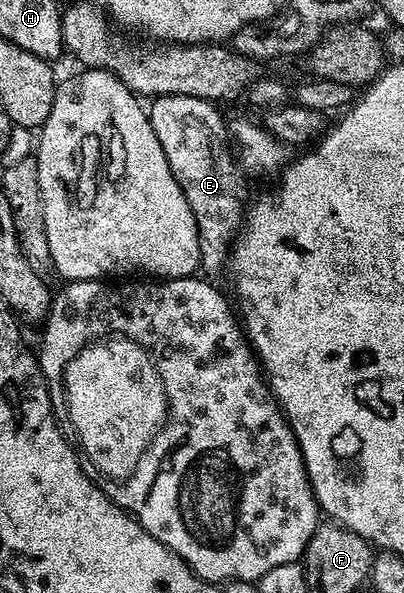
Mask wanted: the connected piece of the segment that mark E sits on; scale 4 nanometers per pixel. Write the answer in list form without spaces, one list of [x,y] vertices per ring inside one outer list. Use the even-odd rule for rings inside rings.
[[[186,95],[157,97],[147,106],[154,135],[158,135],[162,151],[166,151],[166,163],[170,163],[174,179],[178,179],[178,187],[182,187],[190,211],[194,211],[200,240],[200,263],[205,270],[225,268],[246,205],[246,177],[230,148],[225,118],[220,118],[216,109],[219,108],[213,102]]]

